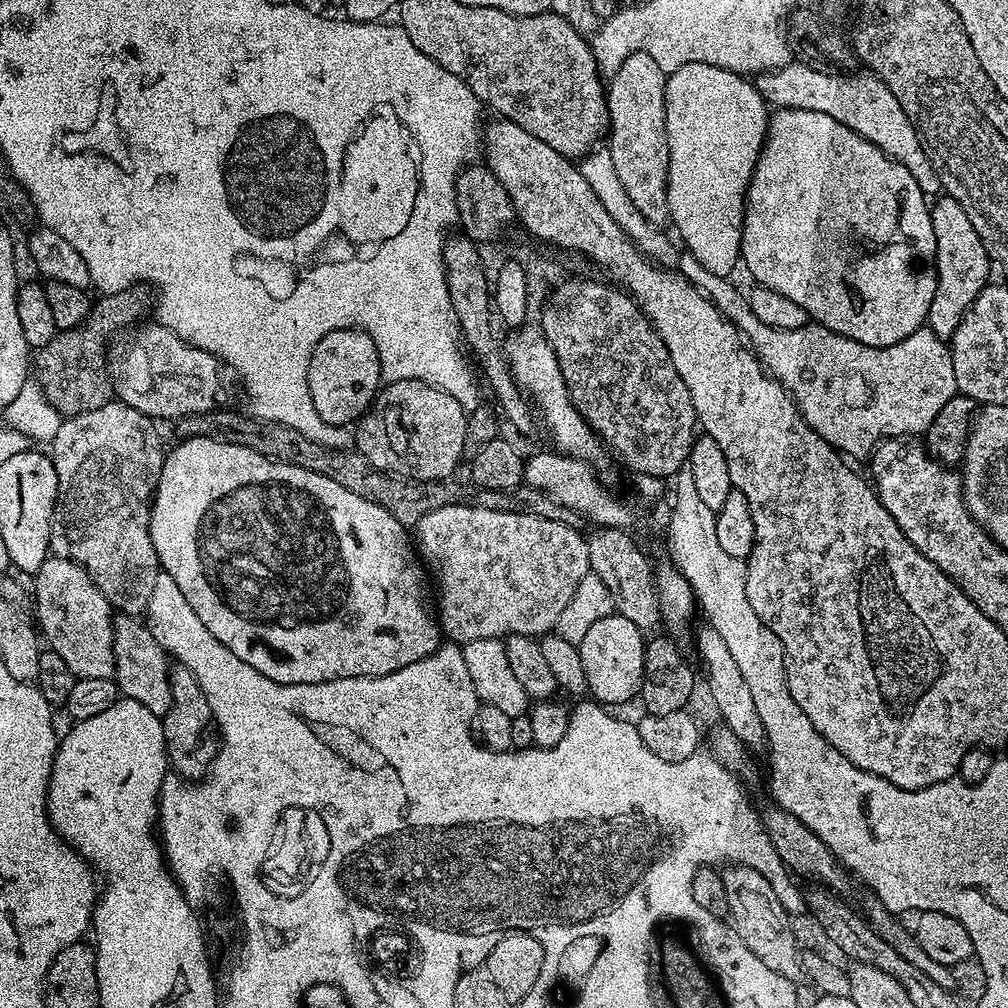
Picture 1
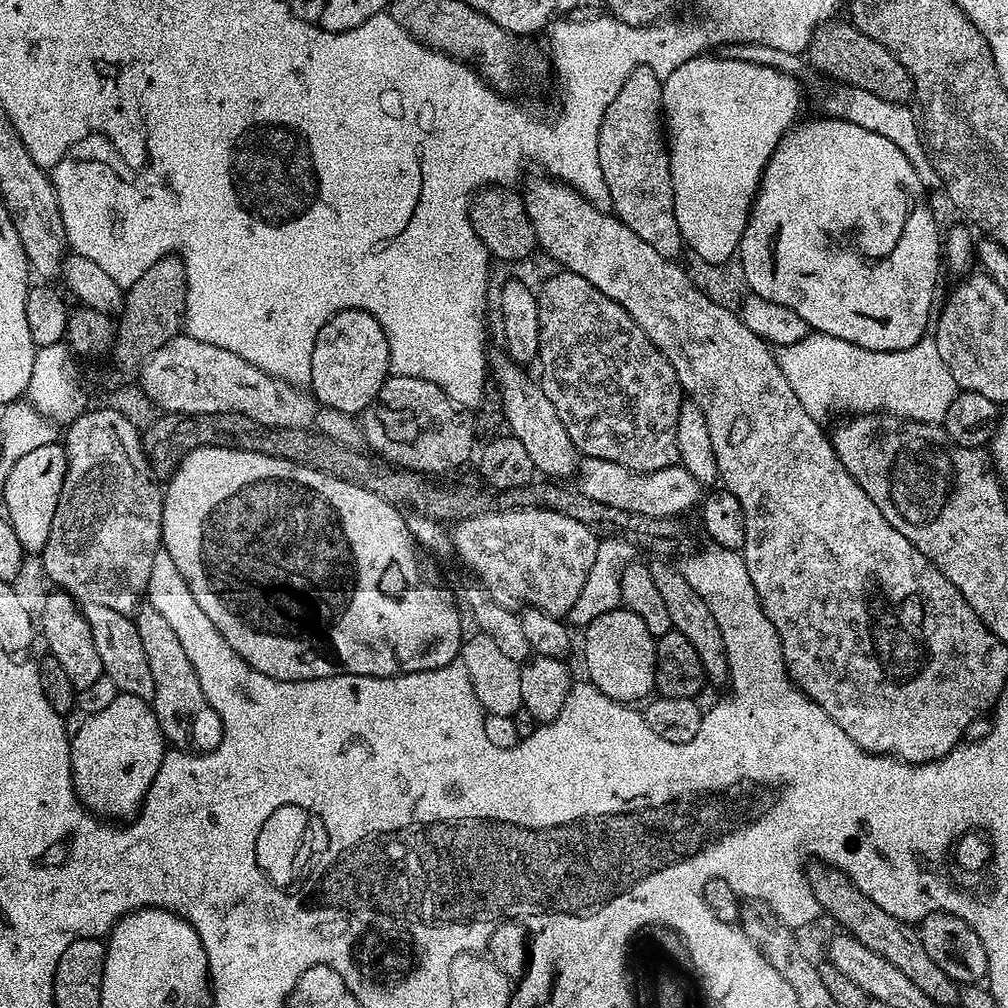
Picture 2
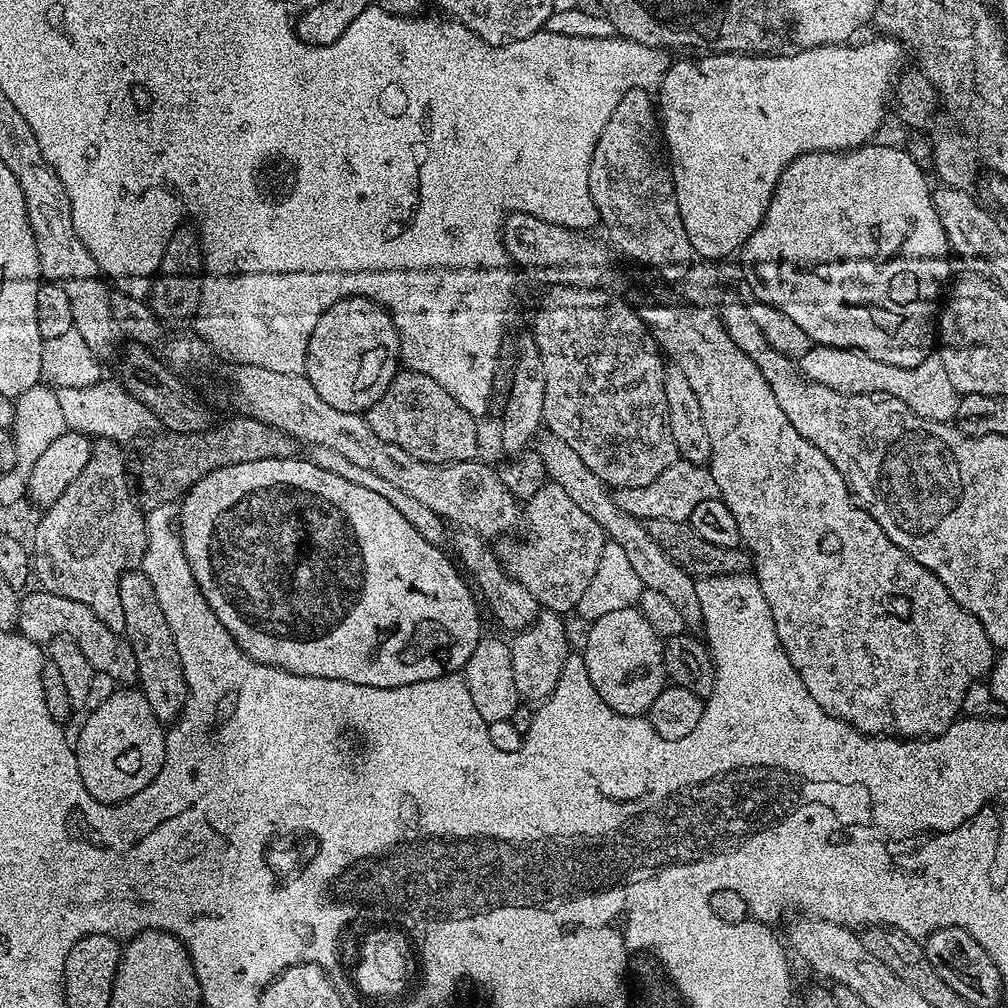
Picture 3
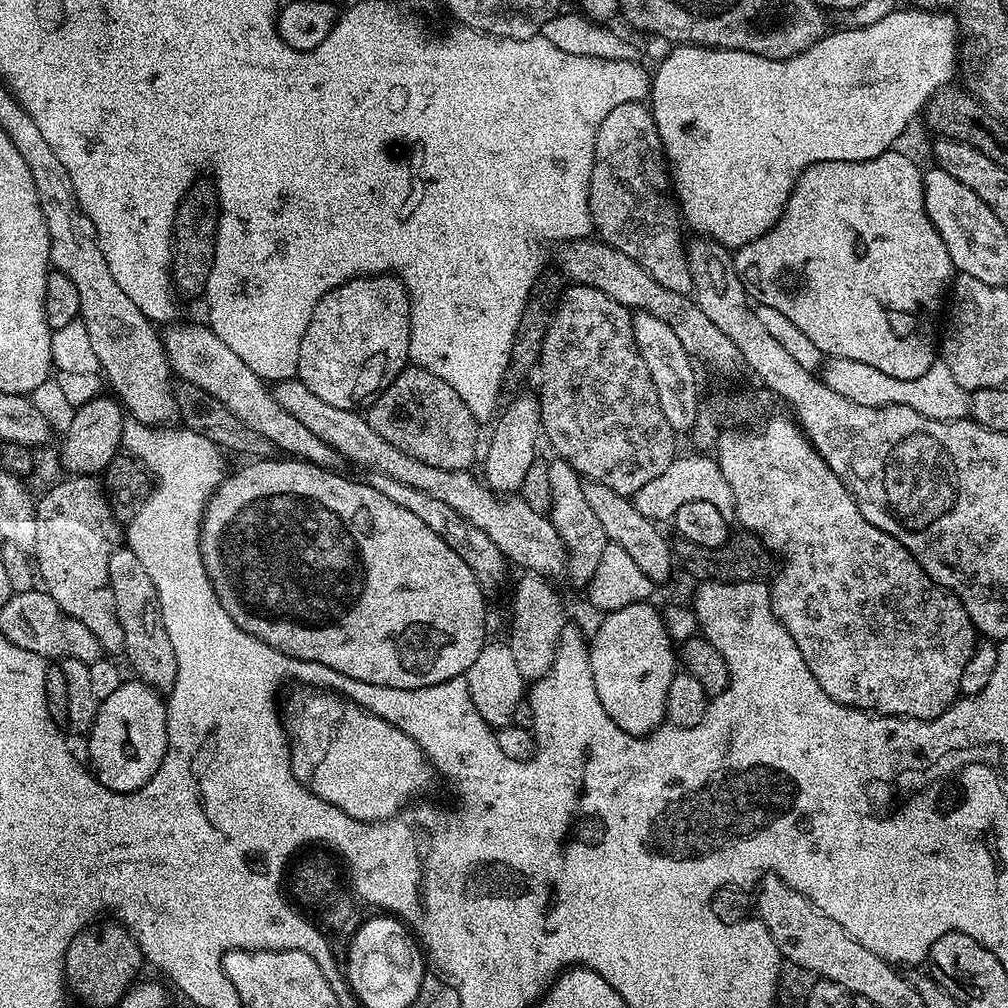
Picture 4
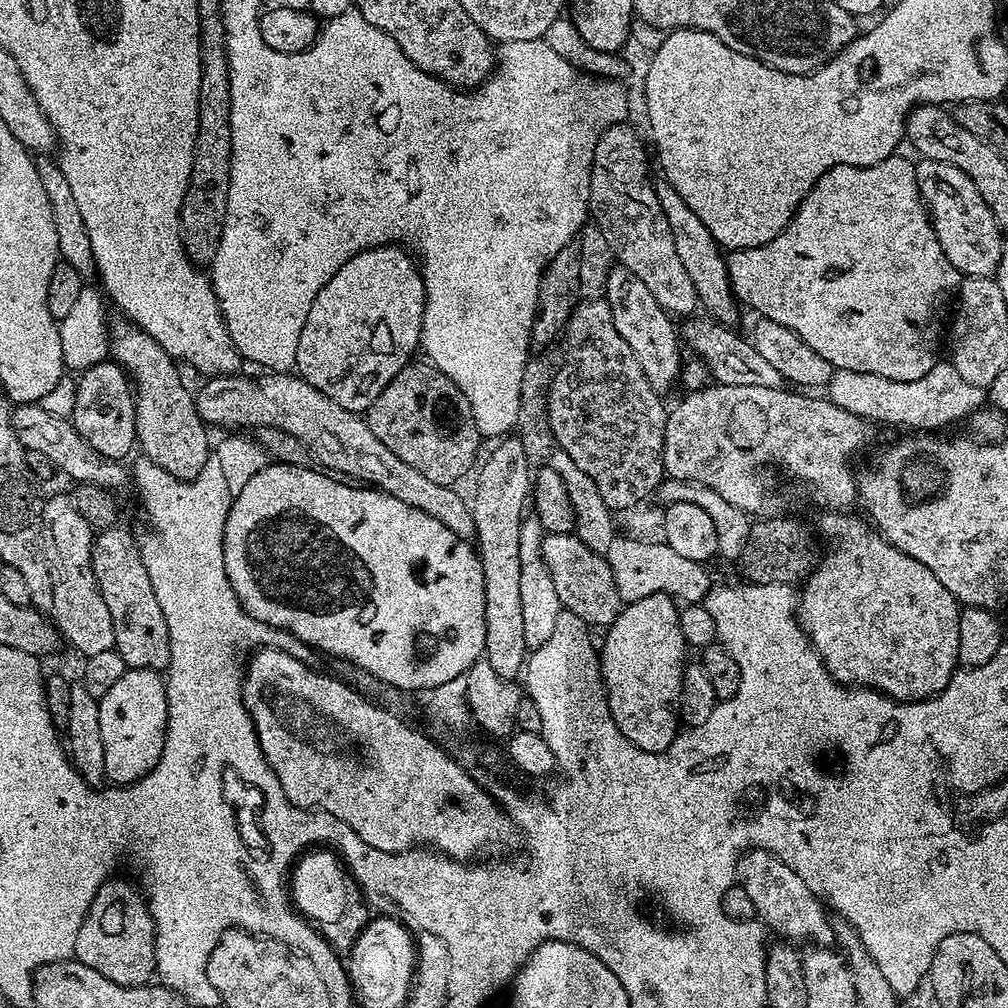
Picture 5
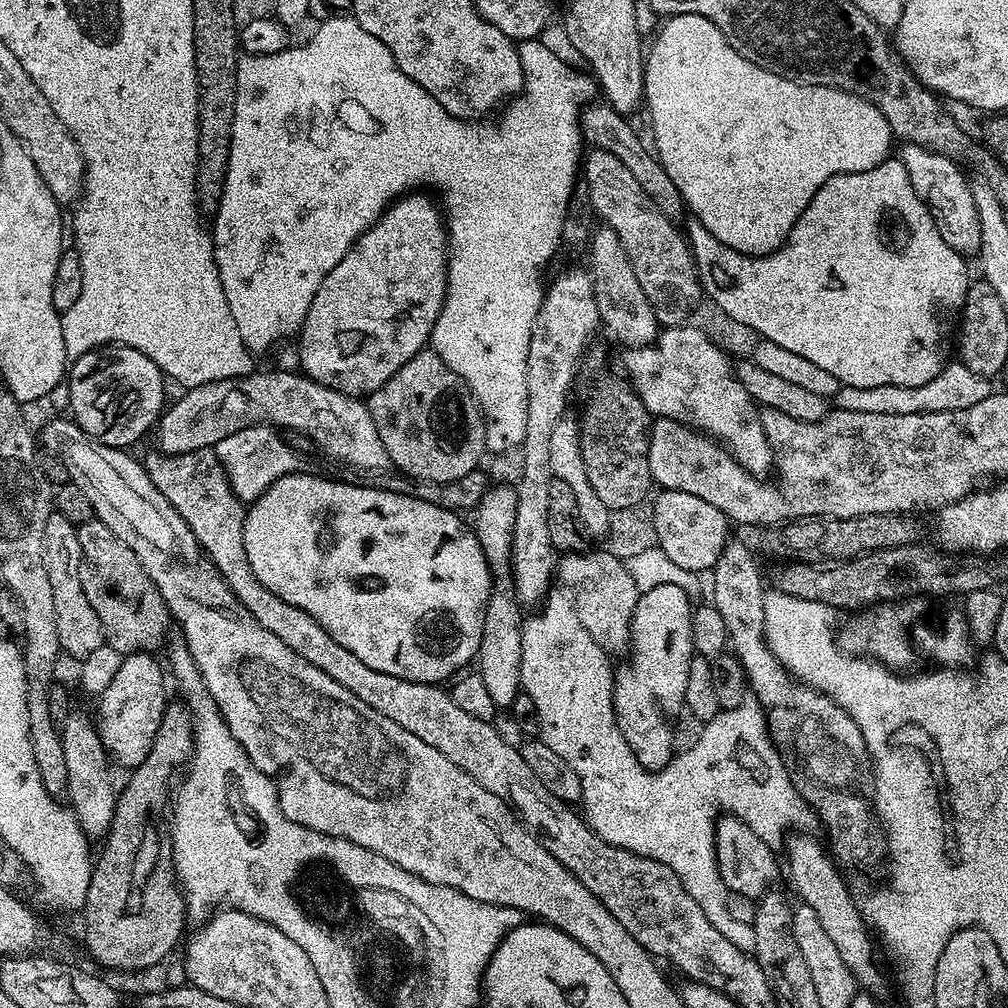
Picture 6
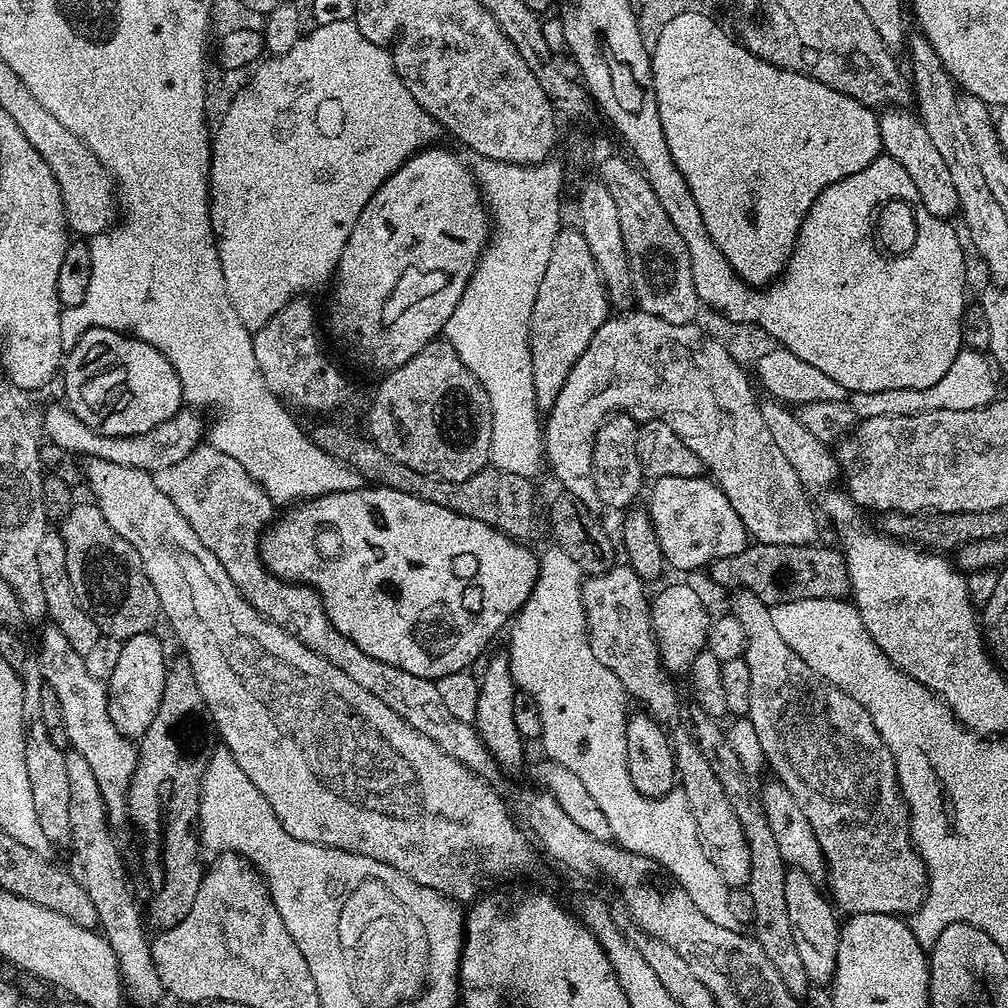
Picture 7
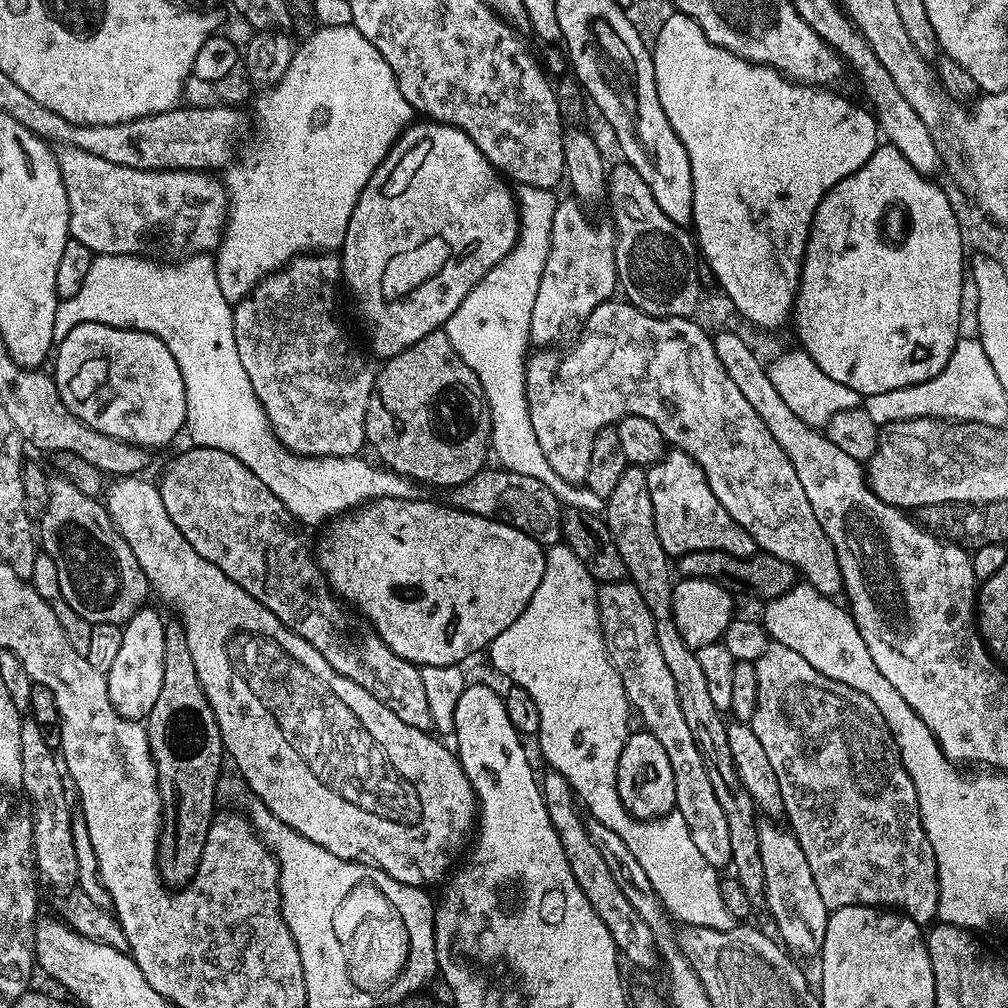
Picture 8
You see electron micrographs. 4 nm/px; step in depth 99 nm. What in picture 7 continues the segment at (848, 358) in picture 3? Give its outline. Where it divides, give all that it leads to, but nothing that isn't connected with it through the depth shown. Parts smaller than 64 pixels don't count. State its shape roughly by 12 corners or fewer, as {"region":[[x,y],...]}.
{"region":[[961,350],[926,390],[853,392],[860,420],[974,410],[997,399],[993,365]]}

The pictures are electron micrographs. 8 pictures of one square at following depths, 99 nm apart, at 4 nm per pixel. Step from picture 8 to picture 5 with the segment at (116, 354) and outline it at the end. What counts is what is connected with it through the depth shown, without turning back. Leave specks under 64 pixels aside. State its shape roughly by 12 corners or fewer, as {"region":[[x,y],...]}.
{"region":[[108,358],[81,371],[70,419],[105,460],[136,444],[136,398]]}

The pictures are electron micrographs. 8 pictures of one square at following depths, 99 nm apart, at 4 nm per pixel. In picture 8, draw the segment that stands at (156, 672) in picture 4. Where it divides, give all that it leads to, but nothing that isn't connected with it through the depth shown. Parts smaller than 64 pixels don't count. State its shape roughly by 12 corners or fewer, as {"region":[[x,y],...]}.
{"region":[[52,478],[38,540],[70,610],[127,624],[150,589],[97,497]]}

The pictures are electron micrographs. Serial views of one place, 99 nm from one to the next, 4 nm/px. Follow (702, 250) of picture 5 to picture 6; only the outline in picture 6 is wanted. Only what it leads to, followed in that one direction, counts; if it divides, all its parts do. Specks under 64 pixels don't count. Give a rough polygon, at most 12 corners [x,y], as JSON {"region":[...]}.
{"region":[[595,100],[581,109],[589,145],[614,154],[671,220],[686,205],[623,113]]}

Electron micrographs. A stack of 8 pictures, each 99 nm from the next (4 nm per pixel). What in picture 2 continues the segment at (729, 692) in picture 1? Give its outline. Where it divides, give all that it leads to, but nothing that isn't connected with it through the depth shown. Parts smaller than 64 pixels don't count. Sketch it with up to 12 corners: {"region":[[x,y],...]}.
{"region":[[651,565],[670,622],[694,646],[709,685],[729,683],[726,642],[698,590]]}

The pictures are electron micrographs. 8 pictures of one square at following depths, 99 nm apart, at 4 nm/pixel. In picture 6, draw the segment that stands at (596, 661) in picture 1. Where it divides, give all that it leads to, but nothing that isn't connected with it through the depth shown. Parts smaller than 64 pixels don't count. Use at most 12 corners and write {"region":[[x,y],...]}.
{"region":[[654,586],[614,672],[618,730],[651,772],[674,755],[693,601]]}

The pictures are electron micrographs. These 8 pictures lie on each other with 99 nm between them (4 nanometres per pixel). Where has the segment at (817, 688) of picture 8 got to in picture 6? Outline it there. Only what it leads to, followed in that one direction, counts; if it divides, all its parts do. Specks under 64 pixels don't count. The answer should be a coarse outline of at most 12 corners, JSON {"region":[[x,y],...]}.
{"region":[[729,539],[711,576],[790,782],[845,869],[886,836],[854,718],[764,641],[766,580]]}

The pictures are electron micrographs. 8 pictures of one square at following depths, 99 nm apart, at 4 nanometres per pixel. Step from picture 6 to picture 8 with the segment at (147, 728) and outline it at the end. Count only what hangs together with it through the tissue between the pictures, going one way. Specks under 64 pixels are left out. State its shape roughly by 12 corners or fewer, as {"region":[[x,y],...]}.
{"region":[[165,617],[123,625],[106,673],[122,718],[147,721],[162,690]]}

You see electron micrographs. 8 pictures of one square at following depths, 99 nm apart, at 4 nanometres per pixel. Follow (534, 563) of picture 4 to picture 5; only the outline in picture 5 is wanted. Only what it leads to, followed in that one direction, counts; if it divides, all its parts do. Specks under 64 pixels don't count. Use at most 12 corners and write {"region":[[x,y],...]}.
{"region":[[573,533],[544,537],[561,609],[607,629],[622,601],[601,553]]}

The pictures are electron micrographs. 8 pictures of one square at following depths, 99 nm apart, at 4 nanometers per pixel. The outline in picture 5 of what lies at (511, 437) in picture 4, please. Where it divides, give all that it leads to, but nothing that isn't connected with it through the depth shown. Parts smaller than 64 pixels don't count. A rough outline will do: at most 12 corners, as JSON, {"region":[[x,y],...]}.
{"region":[[504,438],[470,507],[486,590],[483,659],[516,680],[530,651],[518,530],[533,473]]}

